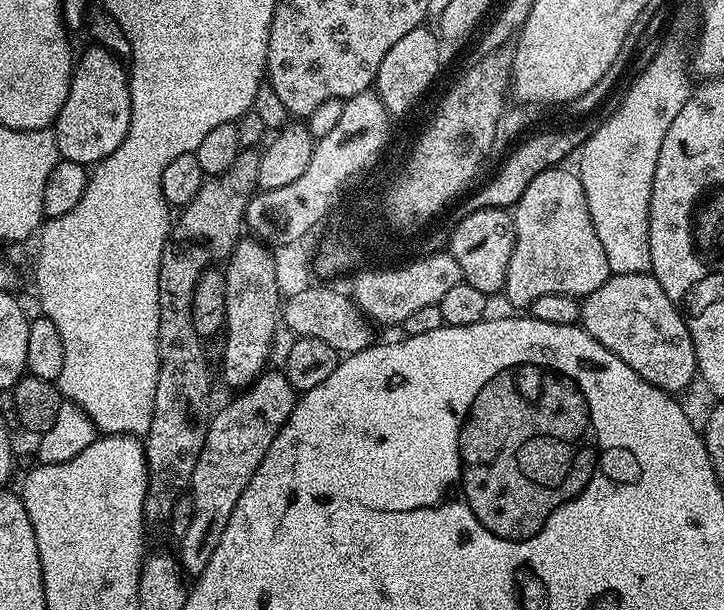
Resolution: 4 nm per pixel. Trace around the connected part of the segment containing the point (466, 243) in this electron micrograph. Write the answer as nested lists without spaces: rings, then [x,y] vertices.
[[[503,208],[479,209],[461,215],[456,229],[448,236],[447,251],[458,262],[463,283],[476,287],[486,294],[503,293],[506,268],[510,266],[510,254],[516,241],[516,225],[511,211]]]

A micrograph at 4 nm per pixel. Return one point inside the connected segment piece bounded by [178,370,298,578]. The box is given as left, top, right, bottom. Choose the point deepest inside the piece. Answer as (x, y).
(238, 437)

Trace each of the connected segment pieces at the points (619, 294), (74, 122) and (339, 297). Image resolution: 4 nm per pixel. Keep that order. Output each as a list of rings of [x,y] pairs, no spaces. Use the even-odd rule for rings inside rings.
[[[647,271],[609,275],[601,288],[583,297],[580,319],[583,328],[606,350],[618,354],[630,370],[662,391],[680,394],[697,379],[694,342],[684,312],[662,290],[658,278]]]
[[[88,46],[75,61],[70,90],[54,125],[60,159],[85,166],[99,164],[122,146],[131,121],[132,85],[125,61],[110,50]]]
[[[311,286],[302,294],[287,297],[282,304],[282,324],[293,332],[293,337],[318,338],[318,342],[326,342],[326,346],[333,348],[337,354],[361,352],[374,340],[373,329],[366,323],[360,309],[349,295],[344,293],[343,296],[336,288]]]

